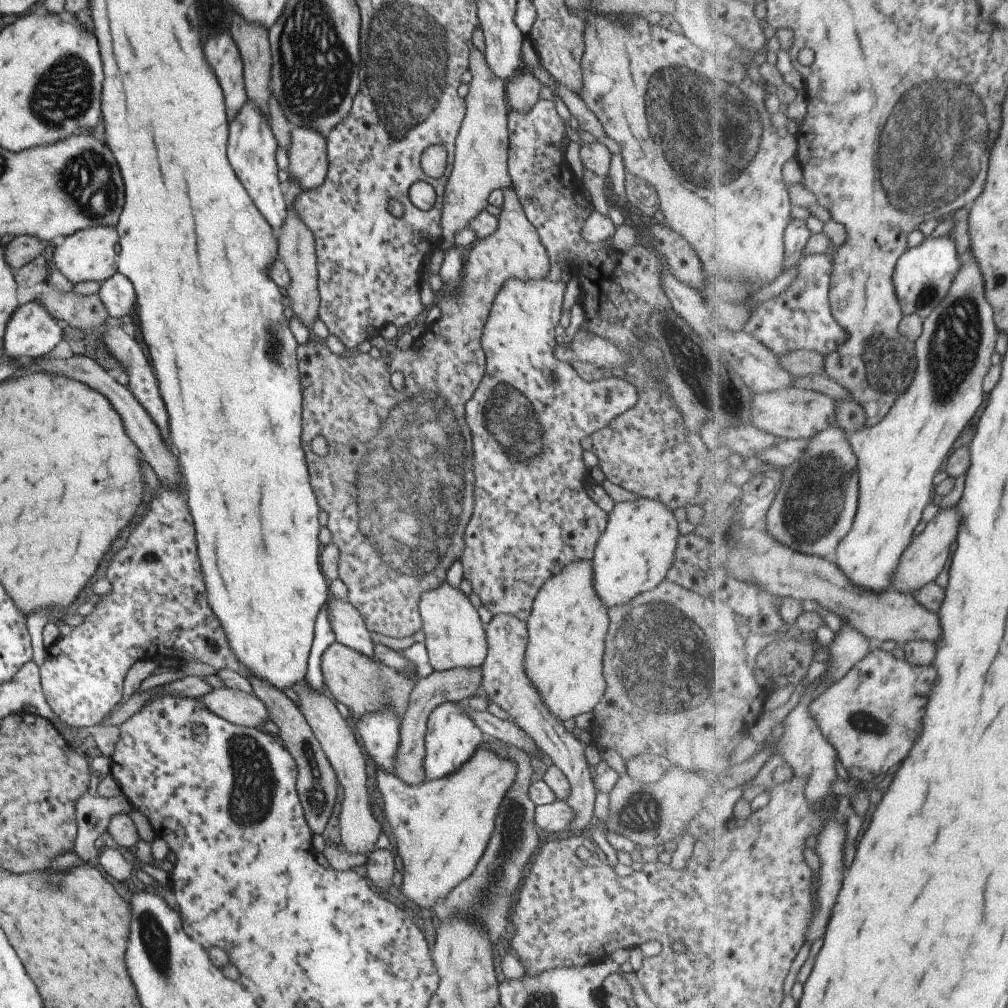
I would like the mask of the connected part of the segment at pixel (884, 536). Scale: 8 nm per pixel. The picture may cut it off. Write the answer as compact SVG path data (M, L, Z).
M963 207L957 214L949 216L949 219L954 219L954 227L948 234L958 243L958 250L961 251L962 262L965 264L961 273L955 277L947 296L924 319L923 334L915 342L918 368L910 389L899 395L894 409L877 425L865 426L856 433L847 434L850 445L858 456L859 506L851 532L839 544L834 560L854 583L867 590L881 593L883 589L895 586L901 560L916 536L915 528L919 526L927 504L931 502L937 470L949 458L951 448L967 428L969 420L973 420L979 408L985 404L983 380L991 368L991 358L1000 330L995 322L994 308L991 308L985 296L984 274L972 254L969 217L970 207Z

